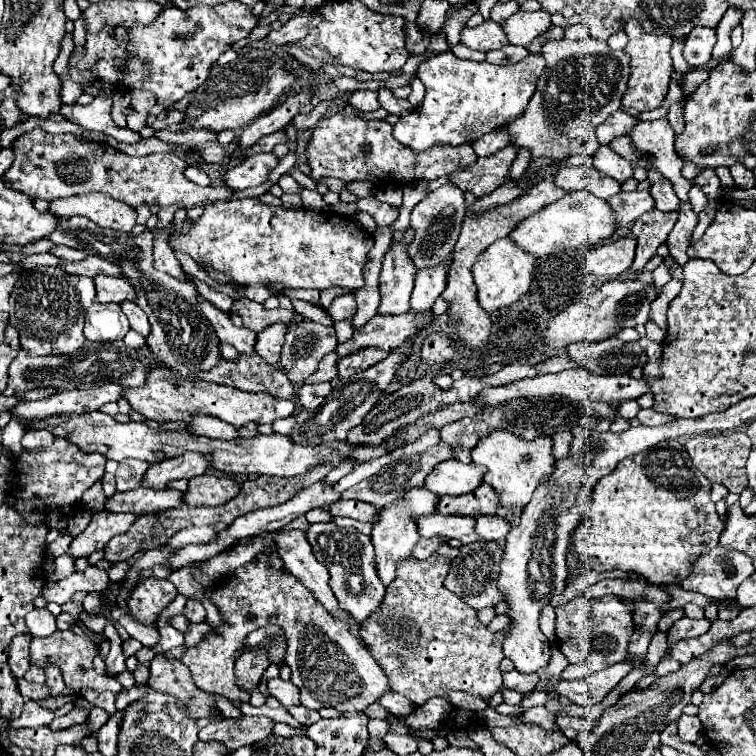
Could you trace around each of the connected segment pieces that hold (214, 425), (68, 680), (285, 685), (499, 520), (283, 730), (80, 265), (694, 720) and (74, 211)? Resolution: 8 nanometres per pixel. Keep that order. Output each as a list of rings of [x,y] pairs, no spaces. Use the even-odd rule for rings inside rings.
[[[202,417],[202,419],[194,419],[194,423],[190,423],[190,431],[194,435],[204,435],[208,439],[238,439],[238,431],[236,427],[220,421],[220,419],[210,419],[210,417]]]
[[[56,631],[54,635],[48,637],[34,637],[30,643],[30,661],[38,667],[44,667],[46,661],[56,663],[62,669],[62,677],[64,683],[70,691],[74,691],[78,697],[82,695],[88,703],[92,703],[94,707],[104,709],[108,715],[116,713],[114,701],[118,691],[122,689],[122,685],[106,675],[98,675],[92,667],[92,659],[96,657],[96,643],[90,639],[84,639],[72,631]]]
[[[276,677],[276,679],[270,679],[270,681],[268,681],[268,693],[270,693],[270,697],[278,699],[278,701],[280,701],[280,705],[284,705],[284,707],[300,705],[298,689],[296,689],[290,681],[282,681],[280,677]]]
[[[480,515],[476,517],[476,529],[486,541],[502,541],[512,529],[512,523],[498,515]]]
[[[277,723],[273,728],[273,733],[282,737],[292,737],[294,735],[305,735],[306,726],[293,728],[285,723]]]
[[[86,257],[84,261],[78,261],[78,263],[62,261],[62,269],[68,273],[74,273],[74,275],[86,275],[92,279],[102,273],[122,275],[122,273],[118,273],[118,267],[114,267],[112,263],[106,263],[106,259],[96,259],[96,257]]]
[[[682,715],[678,719],[678,737],[680,741],[684,743],[696,743],[696,739],[700,737],[702,733],[702,723],[700,719],[694,715],[694,717],[688,717],[688,715]]]
[[[80,195],[70,199],[56,199],[50,203],[50,213],[72,217],[72,215],[84,215],[88,219],[94,219],[100,227],[110,227],[114,231],[126,231],[130,233],[136,225],[136,209],[118,203],[110,199],[108,195]]]

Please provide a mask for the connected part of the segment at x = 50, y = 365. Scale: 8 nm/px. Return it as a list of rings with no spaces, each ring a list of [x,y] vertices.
[[[84,341],[84,345],[68,355],[46,355],[46,357],[30,357],[24,349],[12,359],[8,367],[8,387],[6,395],[24,393],[36,387],[54,387],[62,389],[90,389],[98,383],[120,383],[126,387],[142,387],[146,383],[148,367],[140,361],[138,353],[124,345],[124,341]]]

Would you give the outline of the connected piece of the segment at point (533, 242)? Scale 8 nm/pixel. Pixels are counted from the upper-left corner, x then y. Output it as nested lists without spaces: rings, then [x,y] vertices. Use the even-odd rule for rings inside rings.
[[[570,191],[562,199],[538,211],[534,217],[524,219],[510,233],[510,237],[526,253],[534,253],[536,257],[542,257],[542,255],[558,255],[566,249],[594,247],[614,237],[614,233],[616,233],[616,213],[604,199],[598,199],[596,195],[590,195],[586,191]]]

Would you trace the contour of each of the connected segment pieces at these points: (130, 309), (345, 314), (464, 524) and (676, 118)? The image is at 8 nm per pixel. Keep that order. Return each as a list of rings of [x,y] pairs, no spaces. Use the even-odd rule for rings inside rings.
[[[124,301],[120,307],[122,307],[124,315],[130,321],[130,329],[134,329],[134,331],[138,331],[140,335],[146,337],[150,333],[150,325],[148,325],[148,319],[146,319],[146,313],[134,301]]]
[[[340,295],[336,297],[330,307],[328,307],[328,313],[334,321],[342,321],[342,319],[352,319],[352,315],[356,313],[356,299],[354,295]]]
[[[430,515],[426,519],[420,519],[420,535],[422,537],[444,537],[444,539],[458,539],[462,545],[470,543],[484,543],[484,539],[474,531],[474,517],[464,515]]]
[[[680,101],[680,103],[676,103],[676,105],[672,105],[670,107],[670,111],[668,111],[668,121],[670,121],[670,125],[674,127],[674,131],[678,133],[678,131],[682,131],[682,103],[684,101]]]

